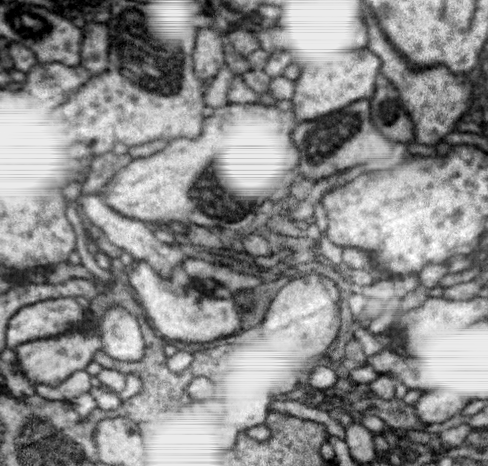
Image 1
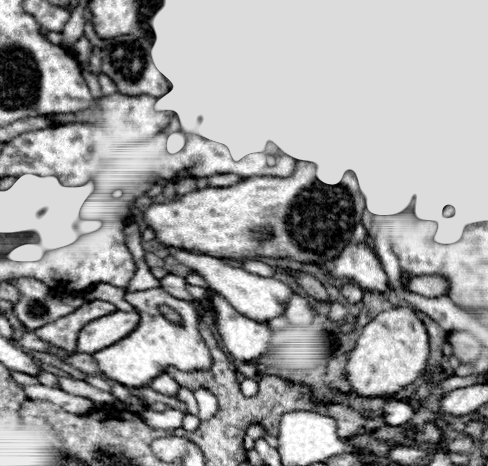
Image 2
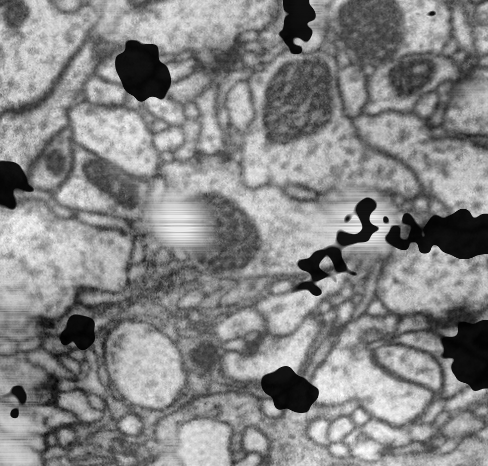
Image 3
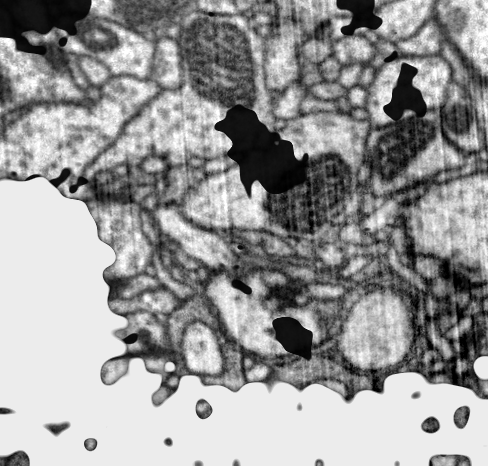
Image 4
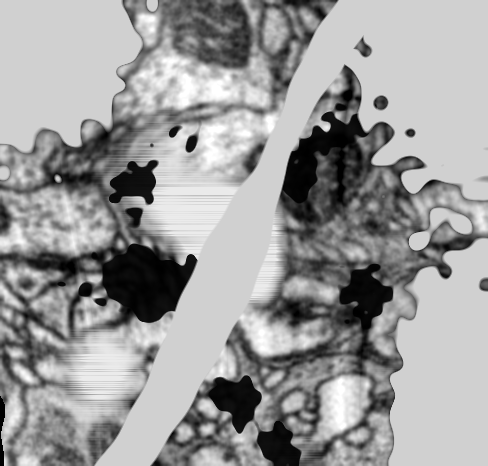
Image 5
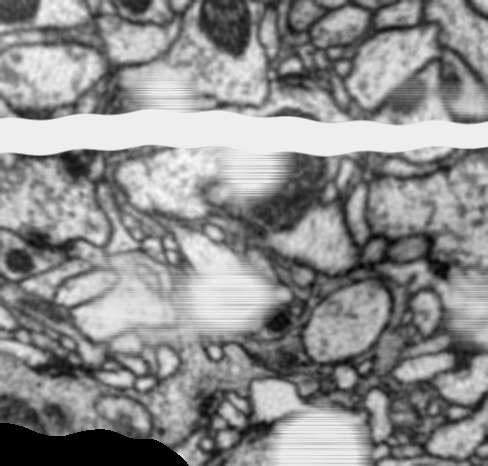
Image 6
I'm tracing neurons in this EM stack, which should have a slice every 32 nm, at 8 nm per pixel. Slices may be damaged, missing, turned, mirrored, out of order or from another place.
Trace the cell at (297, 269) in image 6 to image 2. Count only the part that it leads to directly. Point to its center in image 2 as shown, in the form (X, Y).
(353, 293)

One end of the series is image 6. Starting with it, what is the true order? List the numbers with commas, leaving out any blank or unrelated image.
6, 2, 3, 5, 1, 4

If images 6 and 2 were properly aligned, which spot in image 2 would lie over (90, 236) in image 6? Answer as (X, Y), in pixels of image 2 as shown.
(112, 277)

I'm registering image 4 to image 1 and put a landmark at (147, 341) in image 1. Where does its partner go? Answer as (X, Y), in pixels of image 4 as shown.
(225, 353)

